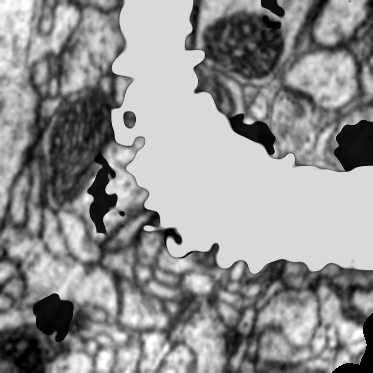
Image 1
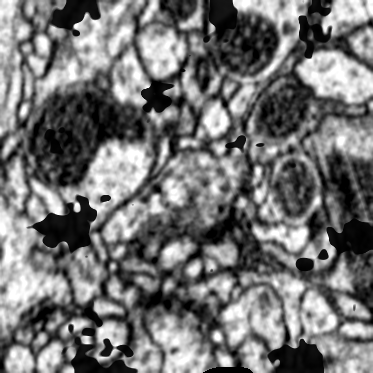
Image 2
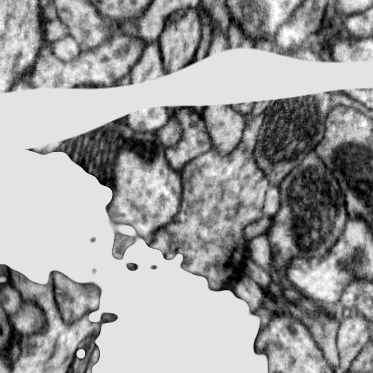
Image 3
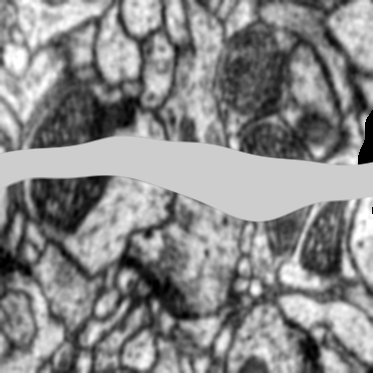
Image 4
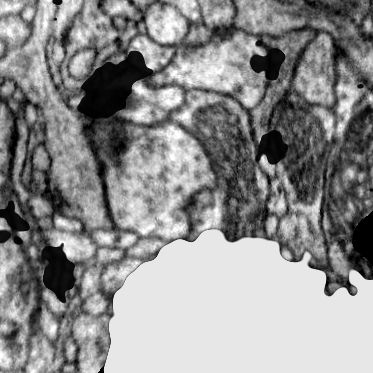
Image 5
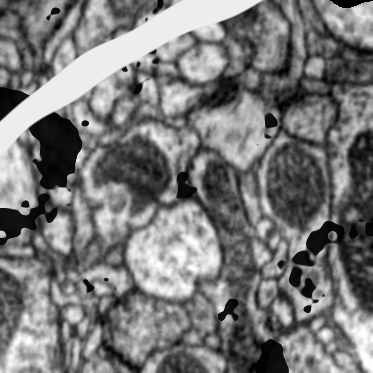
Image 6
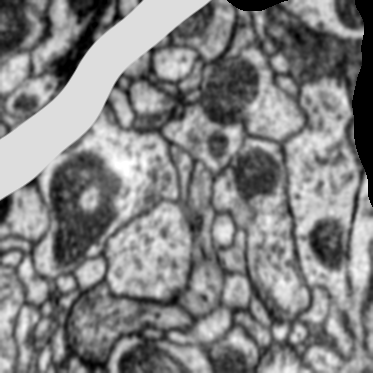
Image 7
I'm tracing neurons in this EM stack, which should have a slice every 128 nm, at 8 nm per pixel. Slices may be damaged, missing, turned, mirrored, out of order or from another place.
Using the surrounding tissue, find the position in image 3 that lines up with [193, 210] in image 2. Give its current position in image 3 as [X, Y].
[209, 236]

